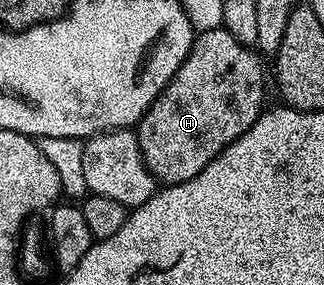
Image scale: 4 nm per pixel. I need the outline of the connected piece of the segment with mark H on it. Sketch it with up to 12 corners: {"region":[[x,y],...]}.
{"region":[[223,27],[135,126],[158,182],[195,179],[266,108],[265,62]]}

